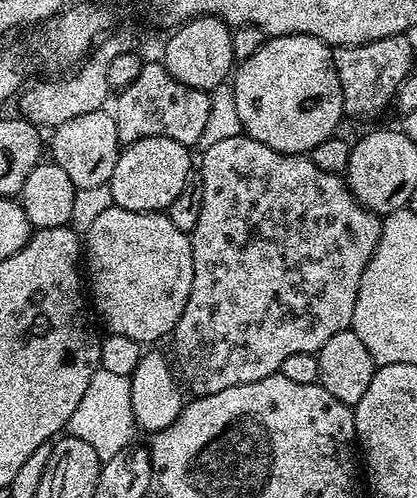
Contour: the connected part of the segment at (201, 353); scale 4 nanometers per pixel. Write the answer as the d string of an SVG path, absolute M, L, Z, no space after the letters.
M246 134L216 142L213 146L202 149L201 155L203 157L200 160L198 157L197 160L197 183L201 186L201 215L197 218L197 226L189 234L193 250L193 290L189 290L189 302L185 302L185 310L173 333L173 360L181 373L182 383L186 387L188 384L195 396L208 396L217 394L220 390L229 390L229 386L241 386L245 382L257 382L266 376L276 375L285 358L290 358L292 354L318 353L319 348L325 346L329 338L333 338L333 334L348 331L353 318L353 306L357 306L361 274L365 274L365 266L369 258L373 258L373 250L377 250L383 222L376 213L370 212L355 201L342 175L318 169L306 155L286 155Z

